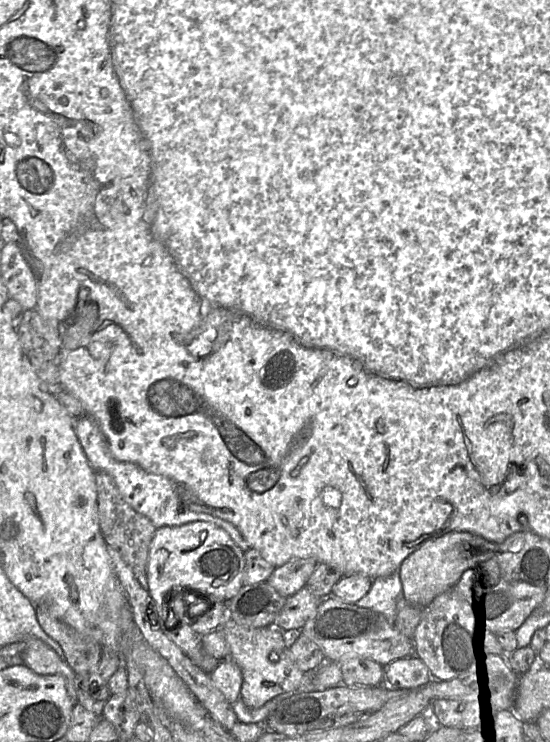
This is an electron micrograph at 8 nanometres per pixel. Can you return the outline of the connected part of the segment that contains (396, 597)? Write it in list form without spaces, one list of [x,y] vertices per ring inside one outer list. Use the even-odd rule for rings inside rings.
[[[396,572],[390,576],[372,579],[370,589],[355,605],[380,613],[393,624],[401,598],[402,586]]]

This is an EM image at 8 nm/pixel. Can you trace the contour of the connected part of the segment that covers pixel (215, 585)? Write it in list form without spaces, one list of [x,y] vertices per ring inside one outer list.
[[[212,523],[163,526],[154,533],[146,565],[148,616],[150,619],[150,614],[154,615],[153,626],[157,626],[196,666],[201,663],[203,648],[200,636],[190,627],[193,618],[189,613],[189,599],[200,594],[226,603],[243,586],[244,568],[243,550],[226,531]]]

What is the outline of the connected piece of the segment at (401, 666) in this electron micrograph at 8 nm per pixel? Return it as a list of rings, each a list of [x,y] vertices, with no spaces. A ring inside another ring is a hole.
[[[414,654],[383,666],[383,684],[392,689],[416,690],[431,680],[426,665]]]

